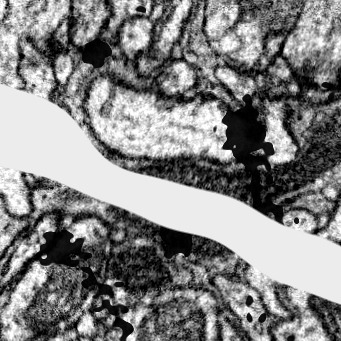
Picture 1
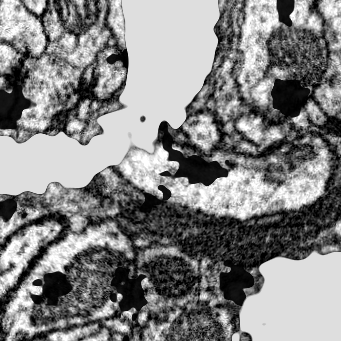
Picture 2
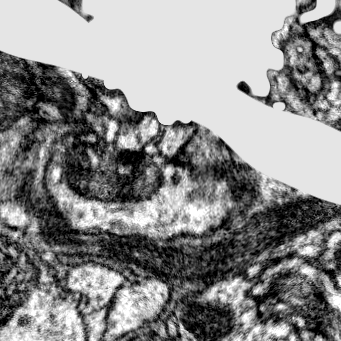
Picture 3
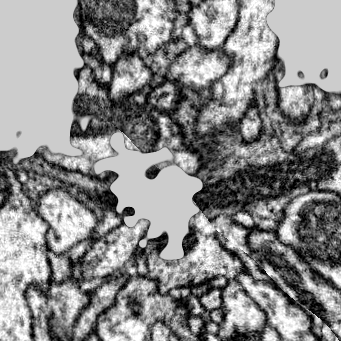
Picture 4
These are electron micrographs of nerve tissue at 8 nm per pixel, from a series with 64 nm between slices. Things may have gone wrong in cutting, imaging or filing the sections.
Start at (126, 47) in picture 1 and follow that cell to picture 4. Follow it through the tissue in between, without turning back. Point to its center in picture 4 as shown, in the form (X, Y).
(197, 69)

